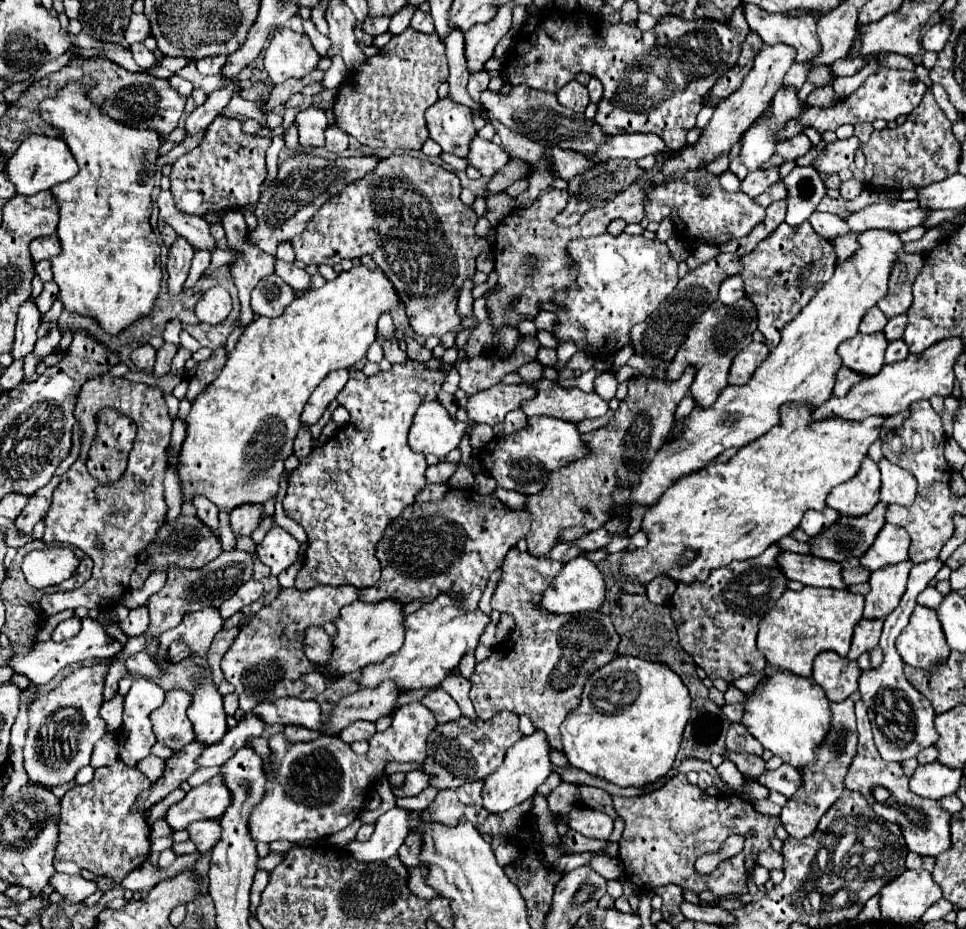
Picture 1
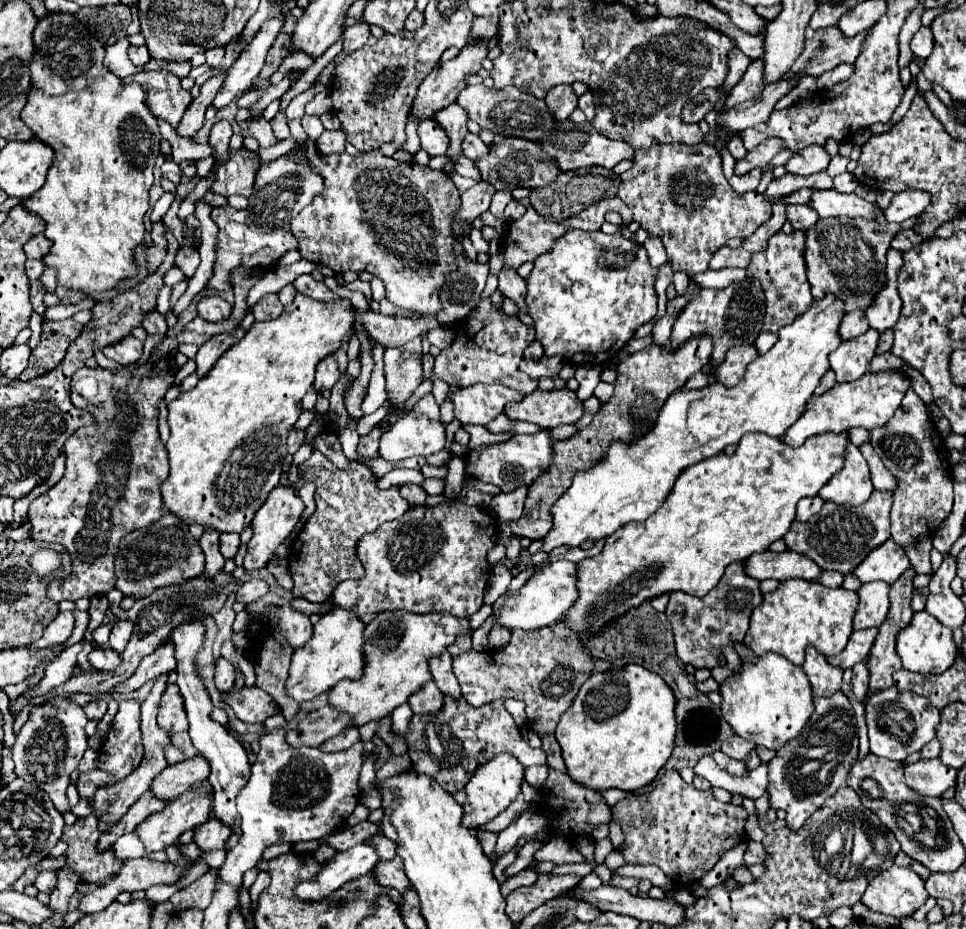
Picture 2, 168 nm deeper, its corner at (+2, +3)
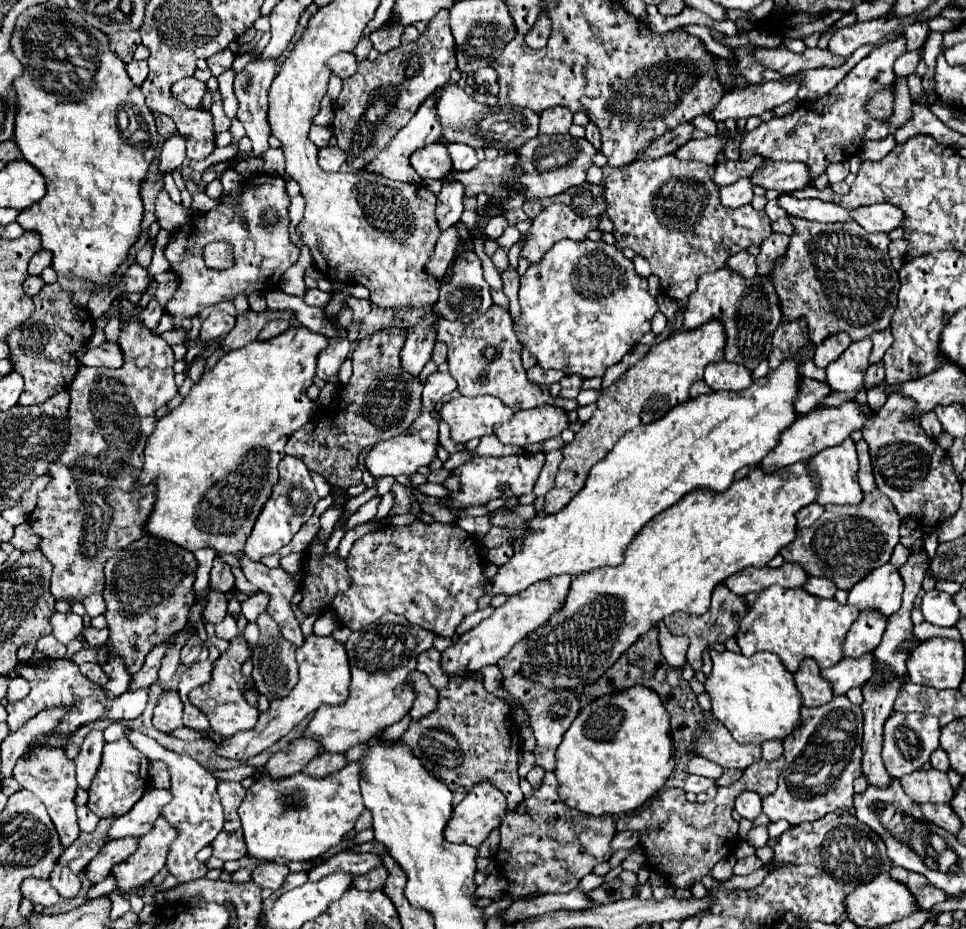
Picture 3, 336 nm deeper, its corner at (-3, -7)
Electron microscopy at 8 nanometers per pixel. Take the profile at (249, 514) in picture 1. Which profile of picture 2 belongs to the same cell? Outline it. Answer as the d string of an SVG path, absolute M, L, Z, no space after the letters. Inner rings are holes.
M221 534L221 538L219 538L219 550L221 550L225 560L235 558L235 554L239 550L239 534Z

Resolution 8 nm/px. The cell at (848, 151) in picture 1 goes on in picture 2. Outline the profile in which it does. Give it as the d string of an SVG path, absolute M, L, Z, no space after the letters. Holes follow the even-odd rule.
M807 146L805 150L799 150L795 152L787 162L785 162L785 170L789 174L799 174L799 176L811 176L811 174L817 174L821 170L827 168L829 164L829 156L825 152L823 146Z

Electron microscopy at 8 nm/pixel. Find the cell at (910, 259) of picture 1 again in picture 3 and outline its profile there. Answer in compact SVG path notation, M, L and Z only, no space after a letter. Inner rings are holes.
M886 328L882 332L874 332L870 338L874 342L874 348L872 348L872 354L870 354L870 362L878 362L878 360L882 360L884 352L892 346L892 340L894 338L892 338L890 328Z

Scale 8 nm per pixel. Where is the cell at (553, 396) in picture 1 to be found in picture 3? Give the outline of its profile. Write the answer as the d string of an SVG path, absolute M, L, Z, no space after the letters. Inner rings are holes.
M544 404L530 410L518 410L510 422L498 424L498 428L494 428L494 434L502 444L526 446L560 436L568 426L570 420L566 410Z

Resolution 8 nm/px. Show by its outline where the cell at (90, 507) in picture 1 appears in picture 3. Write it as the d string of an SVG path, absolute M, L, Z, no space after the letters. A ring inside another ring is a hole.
M122 312L122 318L128 320L126 326L122 326L122 334L120 334L120 348L122 352L126 354L126 364L118 370L112 370L112 368L82 368L82 372L78 372L78 376L72 380L70 384L70 408L68 408L68 420L70 420L70 440L66 444L66 450L64 454L54 462L50 464L50 470L48 474L52 476L52 482L46 486L44 492L40 492L38 496L38 504L34 508L34 512L30 514L28 522L32 526L32 530L40 536L40 550L42 554L52 562L54 566L54 574L52 574L52 596L56 600L66 600L66 602L84 602L84 598L92 596L92 594L102 594L104 592L104 564L108 562L108 558L112 558L118 550L126 548L128 544L132 544L134 540L140 540L144 534L146 534L146 522L150 520L150 512L154 512L154 500L156 500L156 484L148 484L148 486L140 486L136 484L138 482L138 476L142 474L142 468L144 468L144 448L146 448L146 442L158 422L156 418L156 410L162 408L164 404L168 404L168 400L172 400L176 394L178 394L178 388L176 388L176 382L174 382L174 354L172 354L172 348L166 344L166 340L162 336L156 336L152 334L148 328L144 326L138 326L134 322L134 316Z

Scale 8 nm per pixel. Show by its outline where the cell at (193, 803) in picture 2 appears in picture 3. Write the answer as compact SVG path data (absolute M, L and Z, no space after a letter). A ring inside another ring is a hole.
M160 816L158 824L154 824L154 828L140 838L138 850L112 868L118 892L128 894L130 888L150 882L152 876L166 866L168 848L176 838L178 830Z

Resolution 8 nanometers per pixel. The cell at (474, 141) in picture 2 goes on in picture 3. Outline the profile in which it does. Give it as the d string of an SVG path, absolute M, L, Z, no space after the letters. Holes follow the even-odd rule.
M448 144L448 152L452 158L454 170L472 170L480 162L476 156L476 150L466 144Z

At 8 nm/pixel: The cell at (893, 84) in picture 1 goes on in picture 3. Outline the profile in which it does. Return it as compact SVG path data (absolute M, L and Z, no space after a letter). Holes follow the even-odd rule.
M904 34L876 46L826 96L814 102L800 102L800 106L792 114L784 118L772 118L770 122L762 122L756 130L748 132L740 142L740 158L748 160L750 156L760 154L764 158L780 160L780 162L800 160L810 164L810 172L814 172L814 178L816 178L828 168L828 164L852 158L856 152L860 152L860 146L864 142L886 138L890 130L888 128L890 120L872 118L866 110L866 104L878 92L894 86L896 82L894 62L904 52L906 52Z

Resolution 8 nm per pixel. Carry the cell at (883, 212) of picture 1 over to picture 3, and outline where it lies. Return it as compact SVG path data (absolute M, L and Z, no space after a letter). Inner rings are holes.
M782 194L778 198L780 206L790 214L812 222L842 222L850 220L850 210L824 200L796 200L790 194Z

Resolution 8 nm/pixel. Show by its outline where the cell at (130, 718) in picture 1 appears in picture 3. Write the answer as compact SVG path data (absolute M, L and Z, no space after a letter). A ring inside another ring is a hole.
M120 738L116 742L110 742L104 746L102 764L92 780L92 786L88 790L88 808L96 812L100 818L110 814L126 814L144 794L148 786L148 760L142 756L142 752L136 750L136 746L128 738Z

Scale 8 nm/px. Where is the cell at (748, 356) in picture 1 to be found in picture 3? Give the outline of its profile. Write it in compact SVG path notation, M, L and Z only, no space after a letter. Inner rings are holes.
M716 362L708 364L704 372L704 382L712 390L732 390L742 392L752 384L752 372L746 366L734 364L734 362Z

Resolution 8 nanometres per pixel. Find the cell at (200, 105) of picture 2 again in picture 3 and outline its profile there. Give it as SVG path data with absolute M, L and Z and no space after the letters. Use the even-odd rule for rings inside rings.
M172 136L164 142L162 146L162 154L160 154L160 172L166 174L166 172L172 172L176 170L184 158L186 158L186 142L188 138L186 136Z

